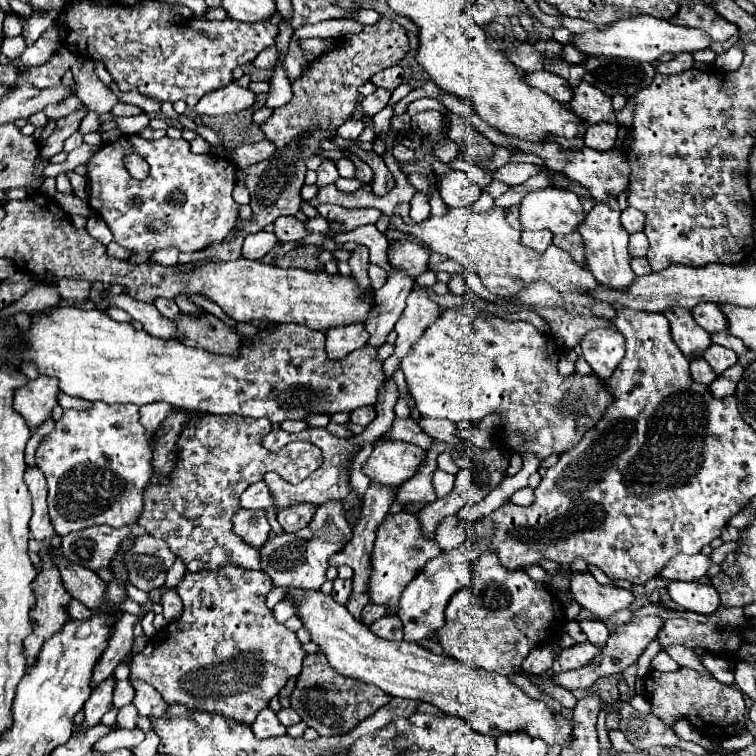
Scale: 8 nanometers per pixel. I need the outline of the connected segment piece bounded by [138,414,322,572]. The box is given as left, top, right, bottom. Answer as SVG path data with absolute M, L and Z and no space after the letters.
M194 414L184 422L182 434L176 442L176 460L174 472L168 476L168 484L152 482L144 492L144 510L138 518L138 526L142 526L150 536L164 540L170 550L186 564L190 572L216 570L226 564L236 564L248 570L262 570L260 550L232 530L232 516L240 510L240 494L254 482L262 480L266 472L278 472L286 482L302 482L316 468L322 466L322 452L314 448L310 442L290 442L278 454L268 452L262 446L262 438L270 430L270 420L266 418L242 418L242 416L218 416L218 414Z

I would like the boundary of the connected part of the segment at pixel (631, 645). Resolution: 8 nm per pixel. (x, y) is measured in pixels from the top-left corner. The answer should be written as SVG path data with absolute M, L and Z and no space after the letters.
M646 616L646 618L634 618L632 622L628 622L624 628L620 628L618 632L614 632L606 644L606 648L586 666L586 668L578 668L578 670L568 670L568 672L560 672L554 676L554 680L558 684L564 684L564 688L568 690L576 690L576 688L588 688L592 686L600 676L608 676L608 674L618 674L622 672L626 666L630 666L636 658L640 658L640 654L644 652L644 648L648 646L650 640L656 638L658 628L662 628L664 620L658 616Z

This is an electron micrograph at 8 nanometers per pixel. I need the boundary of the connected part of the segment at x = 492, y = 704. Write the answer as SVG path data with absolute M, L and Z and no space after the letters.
M284 588L284 592L286 598L294 596L294 602L298 602L296 616L310 632L312 642L324 652L330 666L342 676L374 684L390 696L430 702L444 714L462 716L476 732L484 736L500 738L506 732L526 732L542 738L548 746L572 746L572 732L576 726L574 720L552 712L544 700L530 698L510 680L510 676L470 668L460 660L438 656L432 650L412 642L382 640L374 636L366 624L356 620L346 606L334 602L330 594L322 594L320 590Z

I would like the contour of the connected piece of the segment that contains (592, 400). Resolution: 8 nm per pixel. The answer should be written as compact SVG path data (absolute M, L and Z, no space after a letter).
M446 312L446 316L438 316L436 322L424 330L420 340L412 346L412 352L402 358L400 366L406 374L410 394L416 398L424 418L480 422L486 414L498 412L506 430L520 430L526 434L526 442L518 448L520 454L532 450L546 458L554 452L562 454L570 450L572 444L594 426L604 408L610 406L610 394L606 392L604 382L596 376L572 374L562 378L558 374L561 351L552 337L538 332L528 322L478 320L474 312Z

